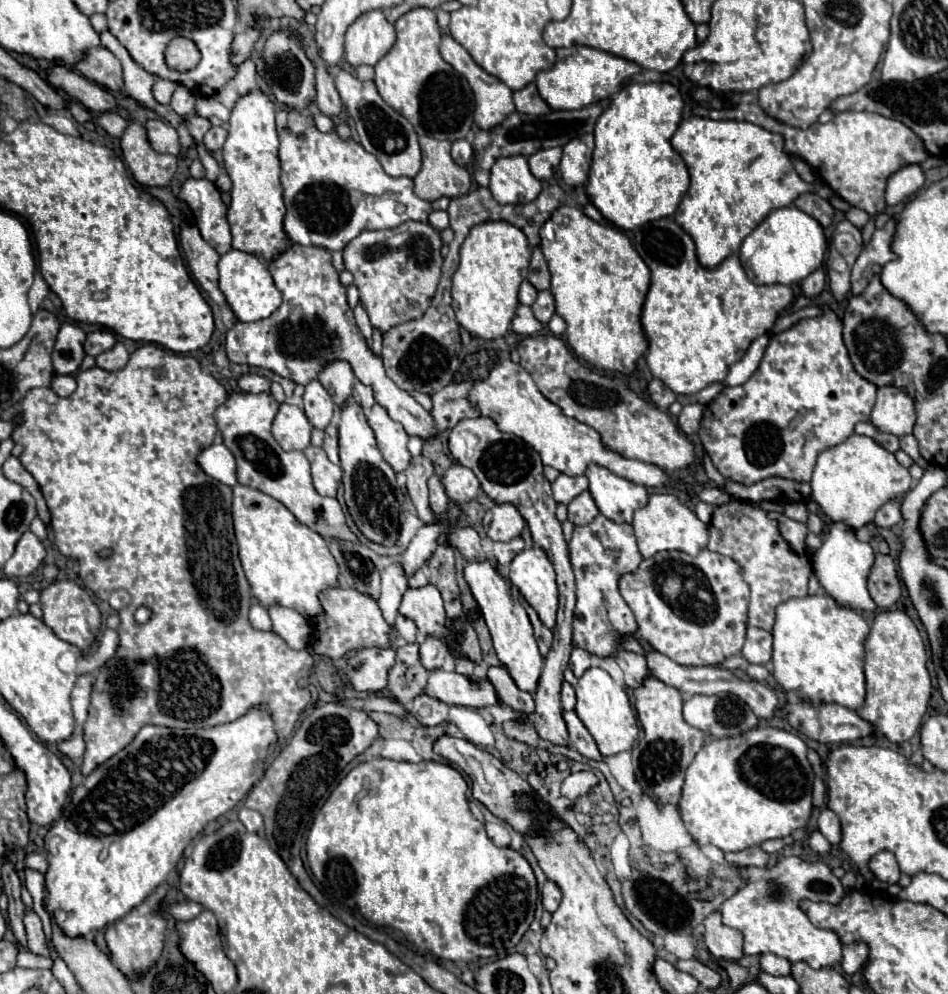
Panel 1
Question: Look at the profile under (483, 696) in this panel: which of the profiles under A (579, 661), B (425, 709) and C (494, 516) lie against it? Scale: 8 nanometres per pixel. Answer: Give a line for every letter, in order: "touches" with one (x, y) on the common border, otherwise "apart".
A: apart
B: touches (437, 698)
C: apart

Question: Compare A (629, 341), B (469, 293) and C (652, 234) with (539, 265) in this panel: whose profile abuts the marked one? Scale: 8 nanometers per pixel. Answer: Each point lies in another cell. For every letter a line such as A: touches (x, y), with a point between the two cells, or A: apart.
A: touches (546, 264)
B: touches (529, 263)
C: apart

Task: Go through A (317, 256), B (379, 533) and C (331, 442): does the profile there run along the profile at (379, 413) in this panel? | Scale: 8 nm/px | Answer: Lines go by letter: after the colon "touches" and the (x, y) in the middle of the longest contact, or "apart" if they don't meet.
A: touches (393, 419)
B: touches (379, 449)
C: apart

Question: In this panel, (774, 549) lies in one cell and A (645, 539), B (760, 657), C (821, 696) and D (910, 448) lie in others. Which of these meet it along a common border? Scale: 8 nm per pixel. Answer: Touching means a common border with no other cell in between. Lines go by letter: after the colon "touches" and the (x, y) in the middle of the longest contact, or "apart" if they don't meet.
A: touches (708, 536)
B: touches (759, 627)
C: touches (781, 603)
D: apart

